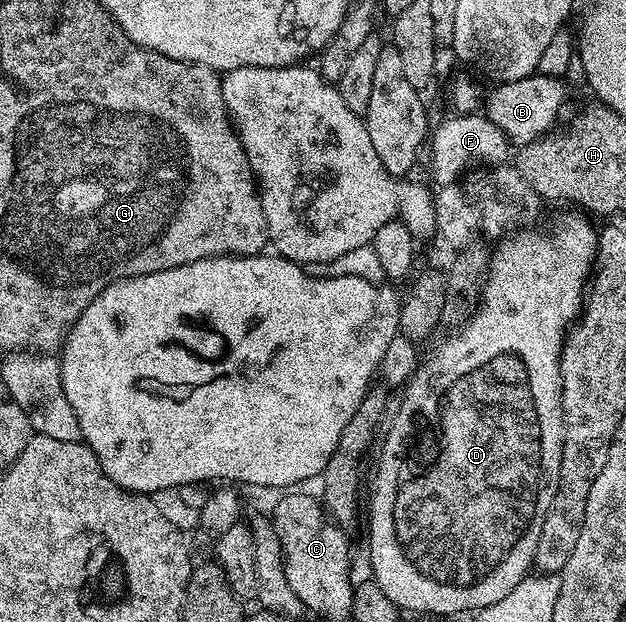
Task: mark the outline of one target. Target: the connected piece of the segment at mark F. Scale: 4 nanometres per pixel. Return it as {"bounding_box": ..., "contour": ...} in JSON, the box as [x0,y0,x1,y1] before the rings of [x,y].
{"bounding_box":[429,113,508,187],"contour":[[[456,113],[452,117],[445,119],[436,130],[434,127],[433,133],[429,138],[429,150],[431,146],[431,174],[435,177],[434,185],[436,187],[448,186],[449,184],[460,181],[472,168],[501,166],[508,161],[508,140],[501,132],[501,128],[497,128],[497,124],[489,121],[486,113]]]}

